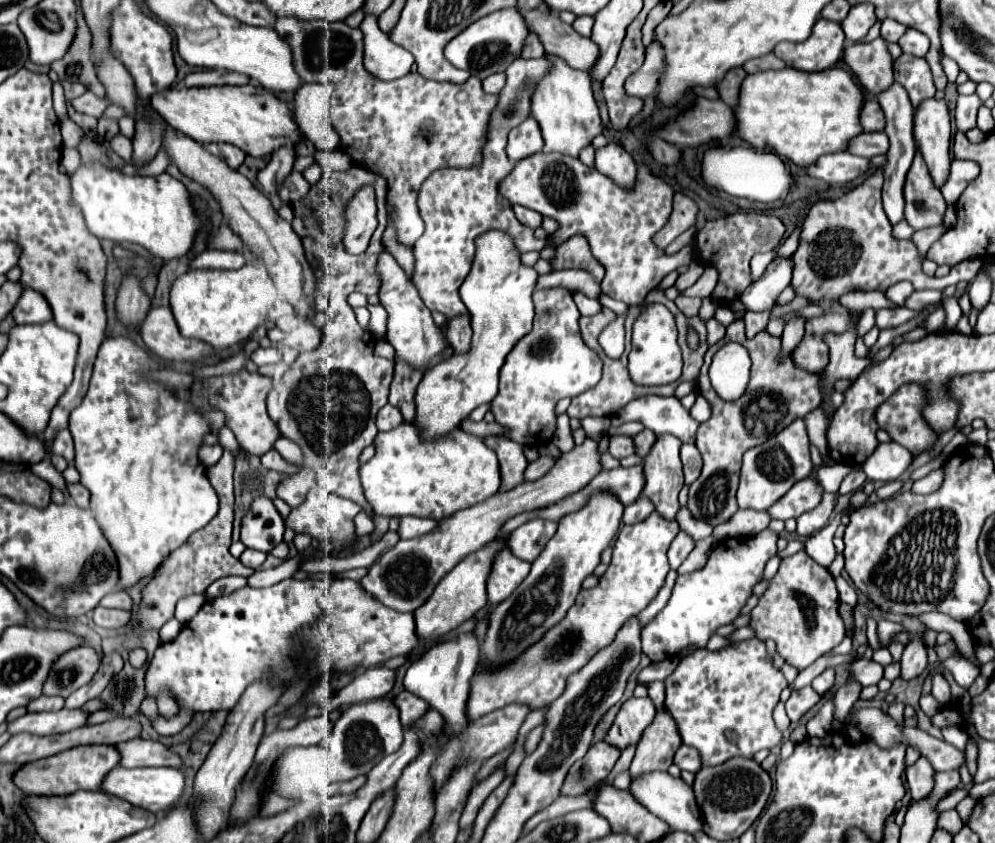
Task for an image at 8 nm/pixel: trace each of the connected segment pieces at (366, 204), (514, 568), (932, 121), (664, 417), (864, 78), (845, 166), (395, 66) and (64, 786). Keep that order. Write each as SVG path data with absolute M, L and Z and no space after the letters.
M363 186L355 198L349 202L345 212L345 234L343 244L349 254L361 254L367 250L377 226L377 207L375 190L371 186Z
M503 548L495 554L489 578L487 578L487 594L491 606L501 604L505 598L511 596L511 592L525 580L529 574L531 564L525 560L519 560L511 554L509 548Z
M923 100L913 112L913 136L917 150L921 152L931 176L935 178L935 186L943 186L949 176L949 148L951 148L951 118L945 100Z
M643 396L639 400L633 400L629 408L623 408L619 416L611 418L611 424L621 424L621 420L627 418L639 420L655 436L673 434L689 444L695 442L695 432L699 426L675 396Z
M883 38L847 46L843 50L843 60L857 76L859 84L873 94L879 94L879 90L889 88L893 82L893 60Z
M839 152L831 156L821 156L811 168L807 168L809 176L821 178L829 184L847 184L867 174L871 168L871 160L863 156L851 156L851 152Z
M365 16L359 30L365 42L365 68L381 80L397 80L410 72L415 60L411 52L397 46L377 26L375 16Z
M109 744L77 746L23 766L19 772L15 772L15 784L19 784L23 792L33 796L67 796L77 790L99 790L105 776L119 764L121 764L121 754L115 746Z

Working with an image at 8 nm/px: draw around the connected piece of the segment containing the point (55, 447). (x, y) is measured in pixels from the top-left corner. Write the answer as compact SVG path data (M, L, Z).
M67 428L57 430L57 434L51 442L51 454L63 456L67 462L73 462L73 436Z

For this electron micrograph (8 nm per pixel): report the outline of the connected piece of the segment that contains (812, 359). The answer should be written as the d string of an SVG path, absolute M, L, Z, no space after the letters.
M875 172L861 186L851 190L847 196L833 202L817 202L801 228L799 246L793 260L791 288L795 296L807 298L811 304L823 308L823 314L805 322L805 334L795 346L791 358L797 368L807 368L807 372L821 372L829 364L829 346L825 344L825 334L843 334L861 316L861 310L851 310L839 302L843 294L881 290L901 280L909 280L915 290L943 290L959 282L969 282L971 278L929 278L921 272L921 260L917 248L911 240L895 240L891 236L891 224L881 206L881 186L883 174Z

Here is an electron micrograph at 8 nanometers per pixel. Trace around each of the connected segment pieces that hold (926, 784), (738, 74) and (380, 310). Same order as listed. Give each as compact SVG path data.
M923 756L913 766L909 766L905 770L907 786L909 786L909 792L911 792L913 800L921 800L923 796L927 796L931 792L931 788L933 788L933 772L935 772L933 766Z
M733 68L731 72L727 72L727 80L723 80L721 84L717 84L717 90L721 94L721 100L725 104L729 104L731 108L735 108L739 104L739 92L741 92L741 82L747 78L749 74L743 68Z
M367 306L367 310L371 312L371 330L379 336L379 338L385 338L385 328L387 328L387 322L385 322L385 308L383 306Z

